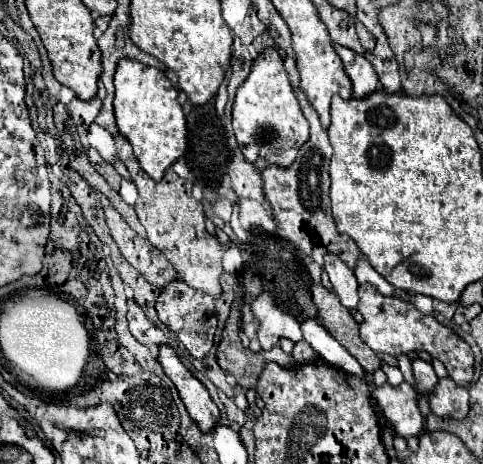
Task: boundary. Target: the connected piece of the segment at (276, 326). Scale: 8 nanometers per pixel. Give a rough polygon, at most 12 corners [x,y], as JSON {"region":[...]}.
{"region":[[268,293],[254,299],[264,351],[280,337],[302,339],[300,321],[276,307]]}

